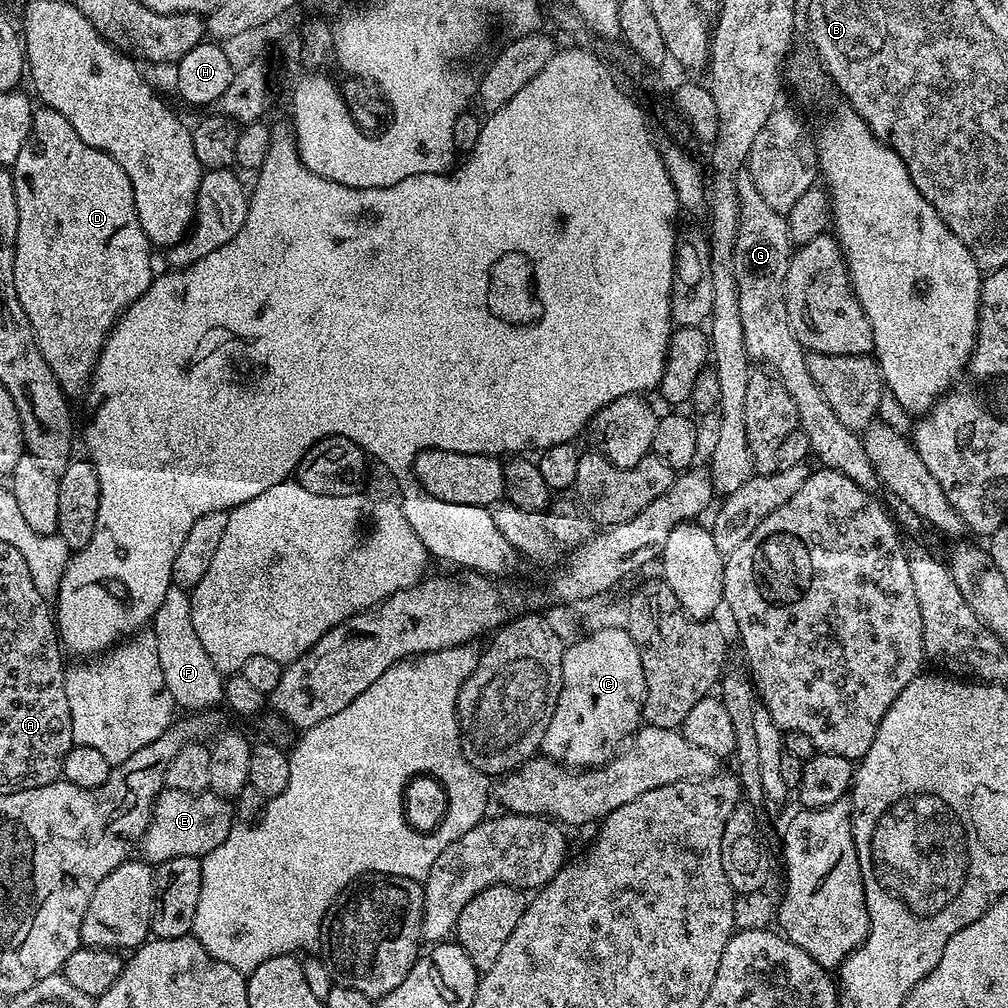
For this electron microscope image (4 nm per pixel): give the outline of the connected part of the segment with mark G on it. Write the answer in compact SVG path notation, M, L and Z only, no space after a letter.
M746 170L736 173L736 189L740 199L740 225L732 251L732 265L738 288L742 338L748 355L753 361L761 360L764 363L761 365L771 370L782 382L782 386L786 386L790 398L794 398L800 419L798 428L806 434L806 438L810 438L811 455L817 456L823 467L846 474L850 482L875 493L878 488L876 471L870 458L866 458L863 439L842 426L842 422L838 422L838 414L830 410L830 402L826 402L822 390L818 390L818 382L814 382L810 374L810 366L806 366L806 349L798 342L786 314L784 279L788 257L792 255L794 245L788 239L785 213L767 205Z

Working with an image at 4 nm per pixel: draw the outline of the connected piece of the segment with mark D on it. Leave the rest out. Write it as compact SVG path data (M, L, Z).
M37 107L32 114L32 125L30 134L26 142L22 142L22 150L18 150L18 158L11 164L10 171L14 182L14 198L18 202L18 234L16 235L16 249L14 250L14 290L18 290L18 302L22 302L22 310L26 310L26 318L34 330L34 338L38 342L38 350L42 350L42 358L54 370L54 378L58 378L60 389L69 398L85 395L86 389L92 383L92 370L96 366L96 360L100 356L100 351L104 348L104 342L109 332L112 331L117 320L129 306L152 285L154 271L152 272L152 251L153 245L148 239L148 235L142 230L142 222L138 222L138 210L134 206L134 186L130 186L130 178L126 178L126 170L110 158L102 150L82 142L58 114L58 110Z

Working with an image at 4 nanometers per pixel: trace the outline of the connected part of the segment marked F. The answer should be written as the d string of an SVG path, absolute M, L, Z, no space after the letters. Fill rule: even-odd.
M175 586L168 588L166 598L152 616L150 630L155 634L158 660L170 690L173 703L186 712L206 712L223 701L223 675L198 641L192 620L192 605L189 593Z

